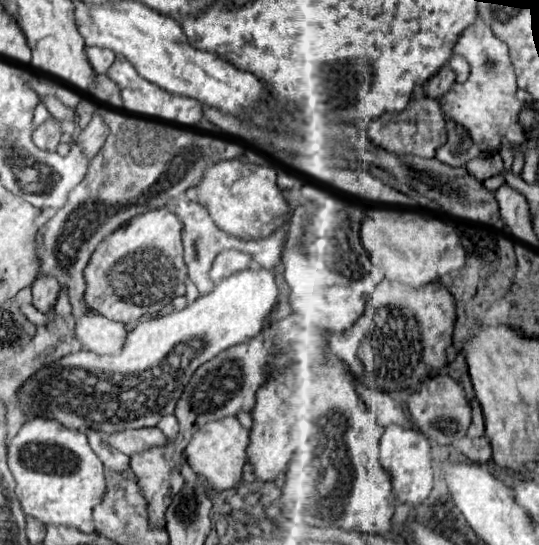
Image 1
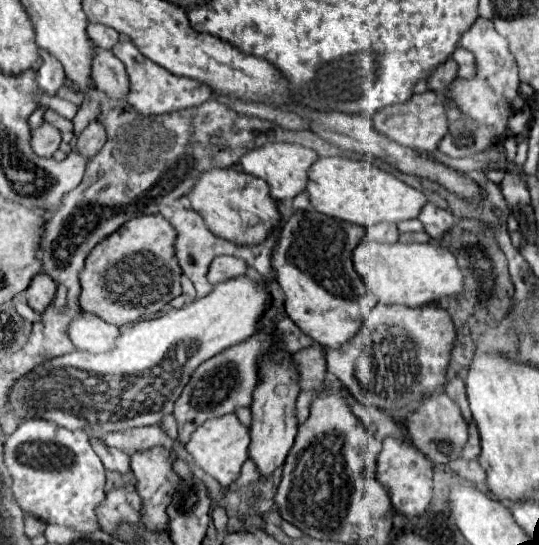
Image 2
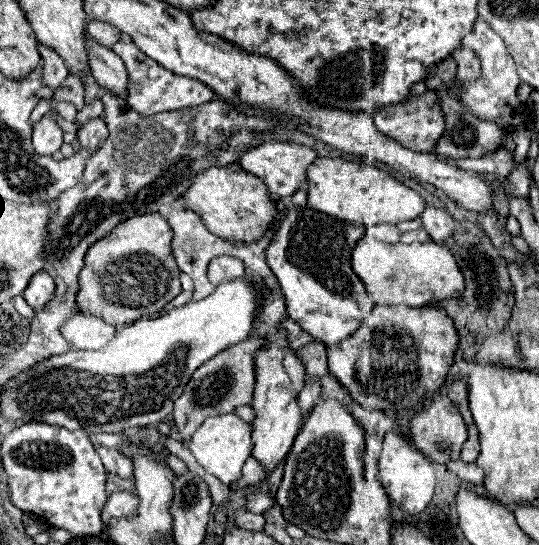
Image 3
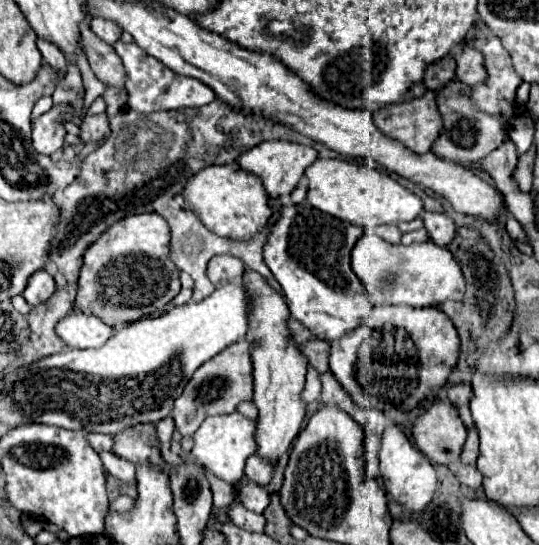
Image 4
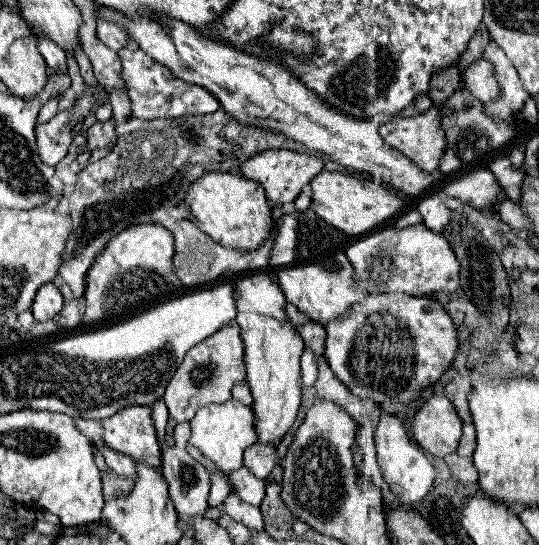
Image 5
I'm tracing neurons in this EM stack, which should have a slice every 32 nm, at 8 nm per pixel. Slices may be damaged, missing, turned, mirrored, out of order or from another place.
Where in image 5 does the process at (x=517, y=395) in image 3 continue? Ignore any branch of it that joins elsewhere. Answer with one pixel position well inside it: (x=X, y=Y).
(x=518, y=452)

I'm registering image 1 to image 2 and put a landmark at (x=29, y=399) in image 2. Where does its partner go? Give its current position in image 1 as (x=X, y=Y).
(x=31, y=400)

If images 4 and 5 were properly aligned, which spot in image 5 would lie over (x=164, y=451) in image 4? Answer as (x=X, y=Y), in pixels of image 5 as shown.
(x=159, y=439)

